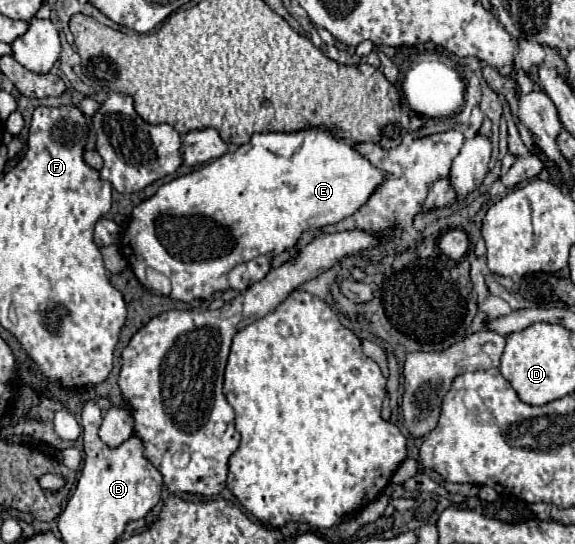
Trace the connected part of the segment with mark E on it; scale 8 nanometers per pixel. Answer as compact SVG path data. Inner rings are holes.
M312 127L298 133L256 133L248 145L164 183L150 199L136 205L122 237L122 251L142 285L146 285L146 267L166 275L172 281L170 299L208 299L220 289L246 291L270 271L274 257L268 253L274 251L278 255L294 247L304 229L314 231L350 217L382 181L384 173L380 169L356 153L352 145L332 137L326 127Z

